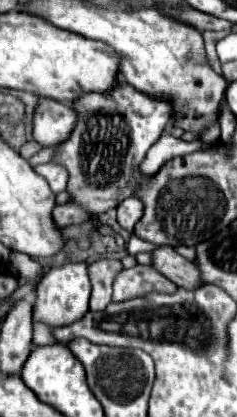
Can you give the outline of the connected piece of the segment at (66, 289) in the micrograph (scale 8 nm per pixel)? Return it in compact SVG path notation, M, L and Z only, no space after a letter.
M65 262L63 266L51 268L37 286L37 300L33 306L33 316L47 326L65 326L83 318L89 310L91 282L85 262Z

